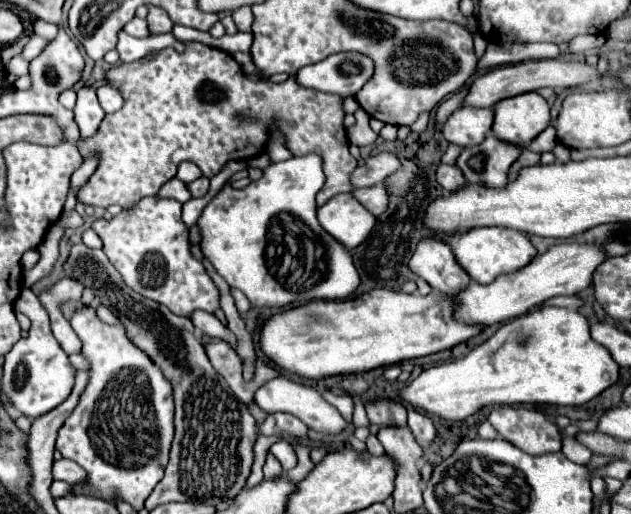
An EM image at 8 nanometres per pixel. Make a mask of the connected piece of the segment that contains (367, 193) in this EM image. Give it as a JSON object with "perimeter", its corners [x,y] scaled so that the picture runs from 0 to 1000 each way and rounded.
{"perimeter":[[[609,358],[561,370],[561,377],[583,409],[590,409],[593,420],[602,420],[615,405],[615,370],[609,366]]]}

